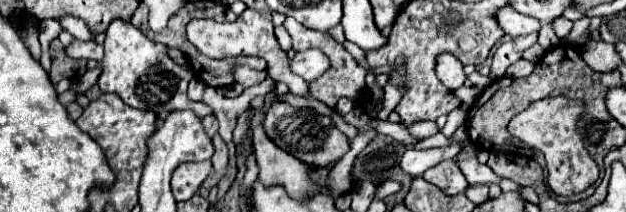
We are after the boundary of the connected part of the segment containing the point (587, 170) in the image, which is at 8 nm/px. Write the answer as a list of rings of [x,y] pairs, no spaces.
[[[564,96],[556,98],[542,98],[532,102],[524,112],[512,118],[508,130],[512,136],[520,138],[532,148],[538,148],[546,156],[548,168],[560,168],[560,178],[576,178],[576,190],[586,190],[592,186],[598,176],[600,168],[588,154],[580,134],[578,134],[578,120],[584,114],[584,102],[570,100]]]

